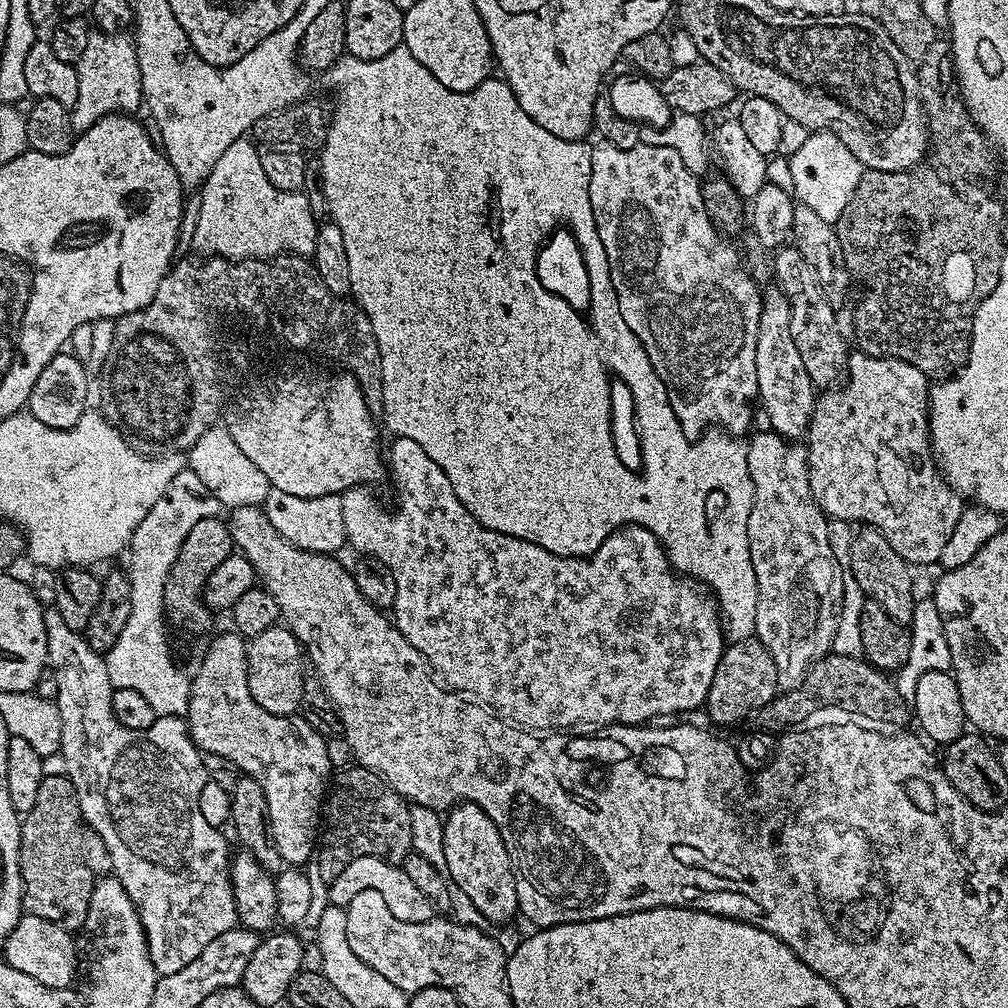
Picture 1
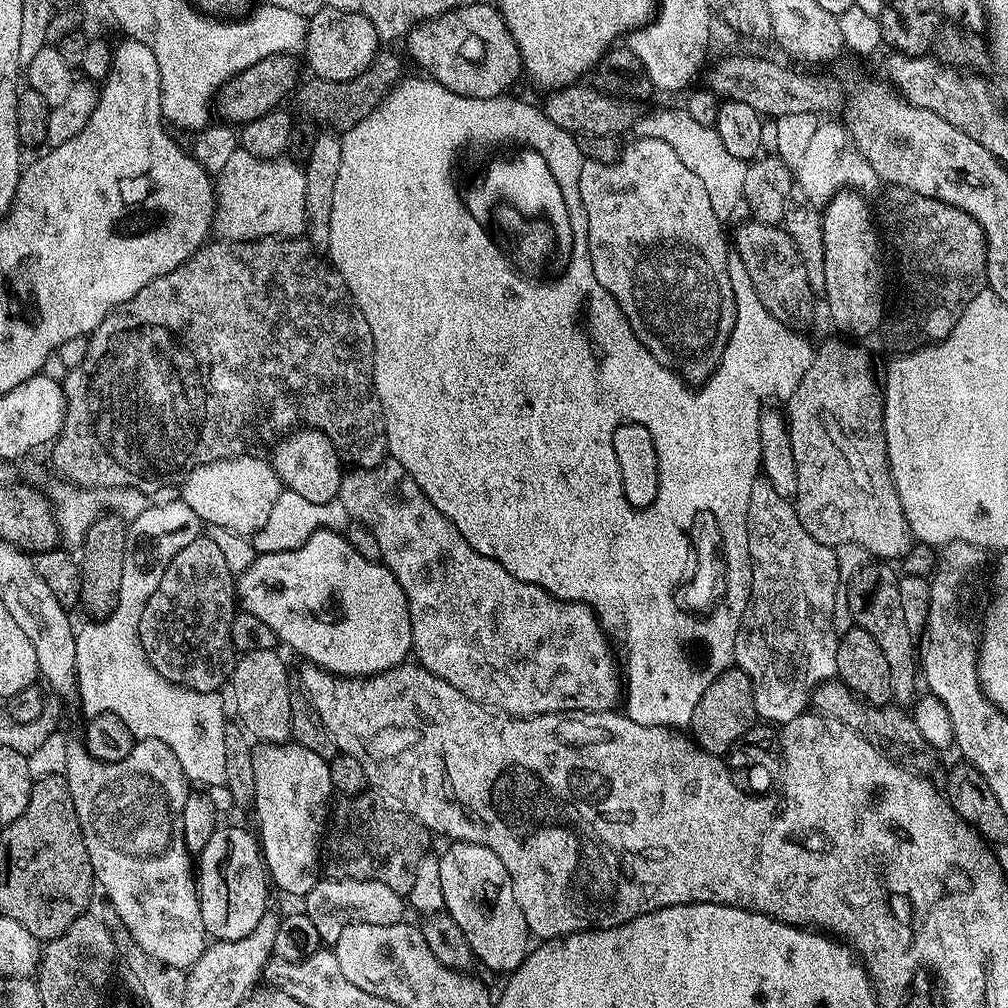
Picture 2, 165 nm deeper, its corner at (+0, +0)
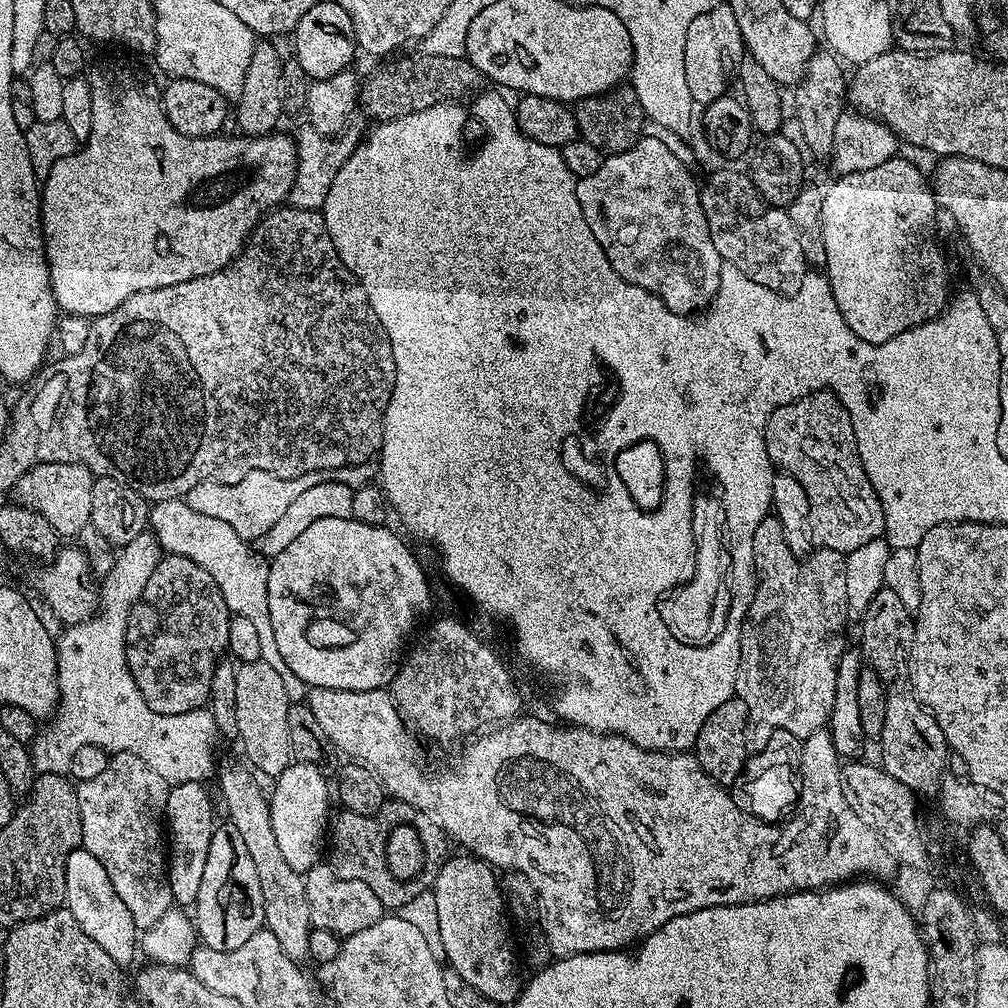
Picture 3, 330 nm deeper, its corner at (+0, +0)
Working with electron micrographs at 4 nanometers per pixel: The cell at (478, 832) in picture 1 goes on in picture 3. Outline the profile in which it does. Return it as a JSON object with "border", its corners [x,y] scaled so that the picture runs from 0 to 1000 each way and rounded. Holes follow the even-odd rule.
{"border":[[[467,847],[456,848],[460,849],[449,848],[440,854],[431,878],[435,921],[443,955],[474,987],[498,998],[511,997],[518,983],[518,971],[512,965],[514,940],[508,938],[508,925],[500,910],[502,894],[494,873],[492,877],[493,866],[487,857]]]}

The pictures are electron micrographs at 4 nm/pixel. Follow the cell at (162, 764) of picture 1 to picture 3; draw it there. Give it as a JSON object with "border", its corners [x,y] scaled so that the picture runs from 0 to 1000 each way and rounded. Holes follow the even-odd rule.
{"border":[[[116,746],[108,753],[105,764],[95,772],[78,776],[75,783],[77,800],[81,808],[81,840],[101,859],[105,859],[105,867],[109,867],[109,875],[121,895],[125,895],[125,903],[129,903],[129,911],[133,911],[136,922],[142,923],[153,919],[161,907],[172,900],[173,894],[167,878],[165,864],[165,796],[167,795],[168,777],[157,768],[141,752],[128,746]]]}

